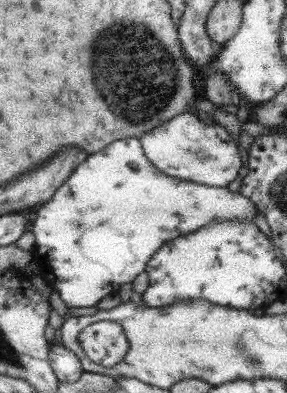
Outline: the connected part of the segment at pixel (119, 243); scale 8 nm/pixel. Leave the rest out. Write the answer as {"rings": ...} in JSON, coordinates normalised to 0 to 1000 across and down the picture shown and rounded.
{"rings":[[[449,349],[449,354],[422,354],[369,369],[352,384],[310,392],[303,405],[279,415],[261,435],[199,478],[185,501],[160,511],[136,532],[129,532],[129,552],[122,562],[105,567],[101,585],[122,598],[129,618],[115,641],[115,664],[129,672],[136,700],[164,718],[167,728],[185,740],[206,746],[213,761],[233,781],[324,781],[334,779],[359,756],[373,756],[387,743],[411,746],[418,728],[429,723],[460,720],[477,702],[505,692],[512,669],[582,613],[617,608],[631,598],[659,598],[672,588],[700,583],[721,570],[742,565],[791,565],[819,560],[819,565],[885,565],[889,539],[895,539],[889,519],[857,501],[847,501],[833,489],[801,486],[784,476],[735,476],[704,466],[672,466],[610,450],[575,445],[554,427],[540,425],[505,394],[488,351]]]}

